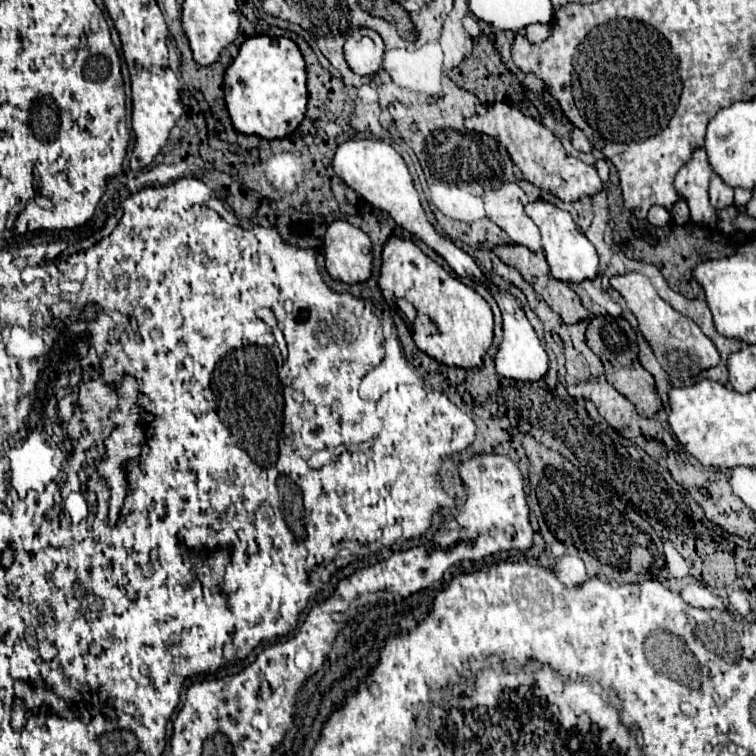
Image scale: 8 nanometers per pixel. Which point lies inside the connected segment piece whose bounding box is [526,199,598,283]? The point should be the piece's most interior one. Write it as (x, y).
(572, 258)

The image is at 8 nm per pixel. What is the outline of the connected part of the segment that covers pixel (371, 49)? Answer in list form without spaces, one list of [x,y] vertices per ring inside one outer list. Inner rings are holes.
[[[360,29],[352,33],[344,45],[344,55],[350,69],[358,75],[374,75],[382,69],[384,43],[382,37],[372,29]]]

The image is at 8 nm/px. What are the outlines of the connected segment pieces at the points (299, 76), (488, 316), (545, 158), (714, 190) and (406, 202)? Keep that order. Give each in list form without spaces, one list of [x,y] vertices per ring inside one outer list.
[[[256,35],[246,39],[240,45],[240,53],[234,63],[226,69],[224,75],[224,93],[226,93],[226,107],[232,117],[232,125],[238,133],[258,135],[264,139],[280,139],[288,137],[304,119],[306,103],[308,103],[308,89],[306,89],[306,65],[298,45],[284,37],[268,37]]]
[[[396,237],[388,239],[382,251],[378,285],[390,305],[394,305],[396,299],[406,299],[414,305],[416,321],[412,323],[412,337],[420,351],[448,367],[474,369],[482,365],[494,339],[494,317],[490,305],[482,295],[426,257],[412,241]]]
[[[494,103],[490,111],[484,115],[482,129],[488,131],[492,137],[496,137],[510,153],[516,167],[522,171],[522,177],[562,201],[578,201],[582,197],[594,197],[598,191],[604,189],[604,183],[600,181],[596,167],[586,165],[580,159],[568,155],[560,143],[560,139],[542,123],[534,121],[532,117],[526,117],[518,109],[506,105],[506,103]]]
[[[712,175],[710,179],[710,203],[714,209],[724,209],[734,203],[734,189],[730,185],[724,185],[718,175]]]
[[[348,139],[346,143],[338,145],[336,155],[332,159],[332,167],[334,167],[336,175],[350,189],[354,189],[360,197],[364,197],[374,207],[388,211],[400,227],[404,227],[414,237],[422,239],[430,249],[434,249],[452,267],[452,271],[456,271],[458,277],[468,277],[476,283],[482,283],[482,271],[474,263],[474,259],[466,251],[456,247],[448,237],[436,233],[436,229],[428,221],[428,217],[420,205],[418,191],[412,185],[412,175],[406,167],[404,159],[400,157],[400,153],[392,147],[392,143],[384,143],[380,139]]]

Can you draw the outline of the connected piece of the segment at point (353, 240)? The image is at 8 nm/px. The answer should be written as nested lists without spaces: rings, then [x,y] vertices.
[[[334,221],[324,237],[326,269],[344,283],[368,281],[372,273],[372,241],[348,221]]]

